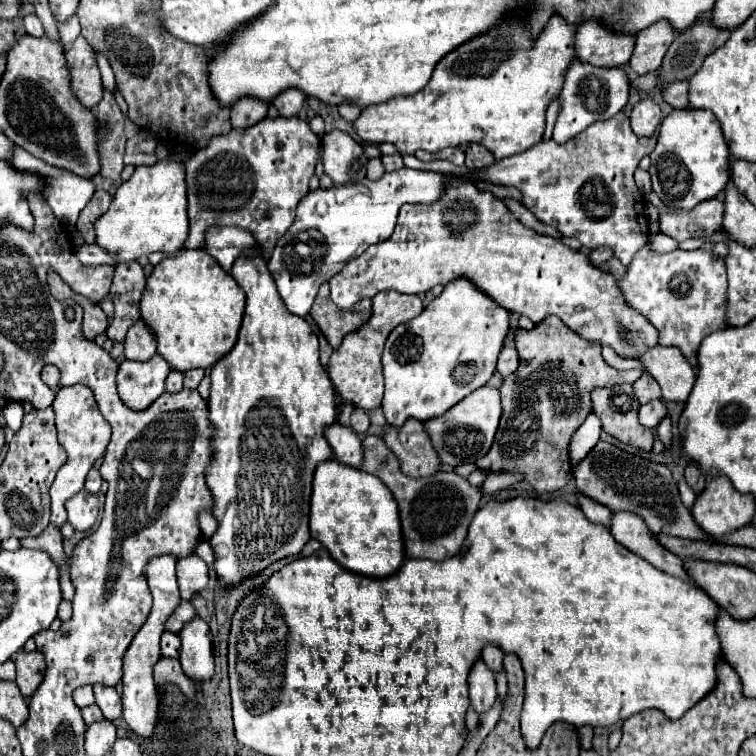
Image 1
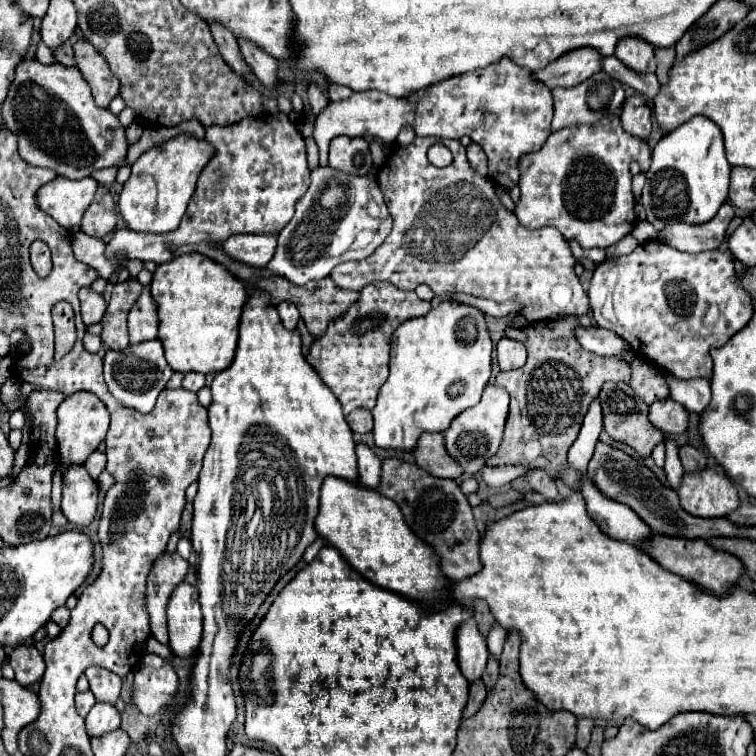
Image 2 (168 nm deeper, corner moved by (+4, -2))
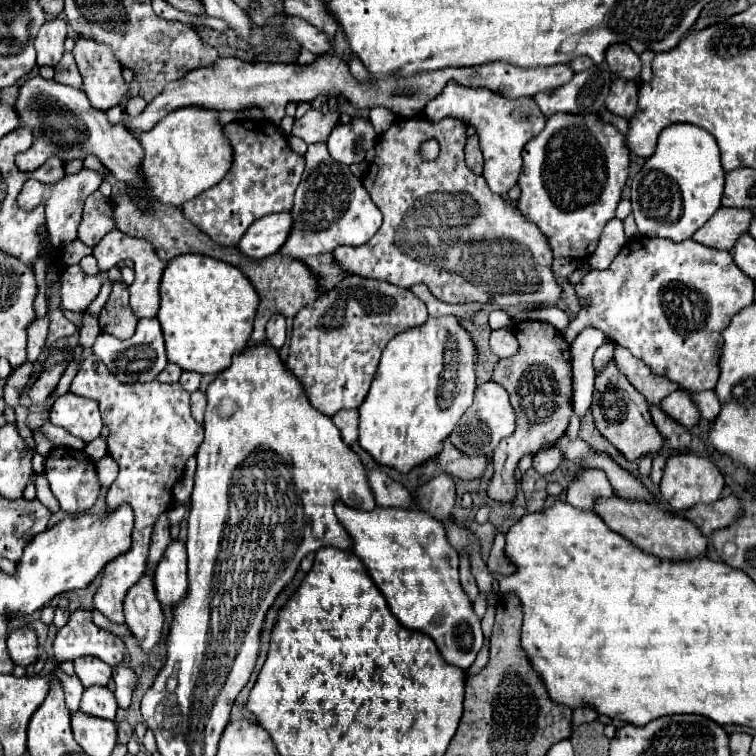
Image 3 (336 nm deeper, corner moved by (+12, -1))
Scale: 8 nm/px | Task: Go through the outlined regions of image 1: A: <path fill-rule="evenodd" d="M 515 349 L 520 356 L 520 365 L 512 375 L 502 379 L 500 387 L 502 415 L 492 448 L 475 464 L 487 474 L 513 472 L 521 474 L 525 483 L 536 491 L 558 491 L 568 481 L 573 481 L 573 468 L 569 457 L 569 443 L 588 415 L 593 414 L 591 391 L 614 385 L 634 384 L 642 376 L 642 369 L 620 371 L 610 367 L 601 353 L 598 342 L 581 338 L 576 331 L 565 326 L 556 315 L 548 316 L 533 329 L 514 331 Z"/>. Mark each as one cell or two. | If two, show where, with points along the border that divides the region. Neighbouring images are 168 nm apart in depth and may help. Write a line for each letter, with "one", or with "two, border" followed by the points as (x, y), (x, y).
A: one

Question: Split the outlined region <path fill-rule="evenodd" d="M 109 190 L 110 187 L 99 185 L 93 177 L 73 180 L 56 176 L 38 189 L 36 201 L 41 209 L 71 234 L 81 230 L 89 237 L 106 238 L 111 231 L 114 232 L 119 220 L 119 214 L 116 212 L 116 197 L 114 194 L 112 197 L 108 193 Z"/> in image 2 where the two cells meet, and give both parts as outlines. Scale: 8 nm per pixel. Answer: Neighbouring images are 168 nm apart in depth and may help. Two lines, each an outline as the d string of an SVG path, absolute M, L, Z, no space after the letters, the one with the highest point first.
M62 176L46 183L36 193L38 206L65 230L80 230L82 216L92 203L99 184L93 177L73 180Z
M99 185L94 199L82 216L80 230L89 237L106 238L119 220L116 212L116 197L110 195L110 187Z

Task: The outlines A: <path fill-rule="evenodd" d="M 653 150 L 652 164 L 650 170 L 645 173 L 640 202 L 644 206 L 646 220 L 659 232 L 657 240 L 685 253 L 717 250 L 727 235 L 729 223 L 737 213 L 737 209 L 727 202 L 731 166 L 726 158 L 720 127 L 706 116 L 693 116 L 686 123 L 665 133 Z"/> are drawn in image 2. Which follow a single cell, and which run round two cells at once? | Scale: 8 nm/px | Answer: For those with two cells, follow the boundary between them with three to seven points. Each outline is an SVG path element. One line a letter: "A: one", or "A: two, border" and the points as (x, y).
A: two, border (726, 202), (707, 221), (675, 221), (659, 232)

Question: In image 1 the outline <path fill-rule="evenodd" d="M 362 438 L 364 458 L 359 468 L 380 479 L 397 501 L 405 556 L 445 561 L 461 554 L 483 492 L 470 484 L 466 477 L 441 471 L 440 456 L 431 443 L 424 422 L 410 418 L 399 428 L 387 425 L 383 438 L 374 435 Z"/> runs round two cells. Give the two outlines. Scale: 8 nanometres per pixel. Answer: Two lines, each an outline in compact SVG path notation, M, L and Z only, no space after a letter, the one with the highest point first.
M410 418L402 427L387 425L383 440L401 463L401 471L413 478L441 471L440 456L431 443L424 422Z
M362 436L364 458L361 471L374 475L384 483L397 501L401 532L405 542L405 556L411 559L445 561L461 554L468 536L468 528L483 496L466 477L454 472L440 471L434 475L413 478L401 471L401 463L383 438Z

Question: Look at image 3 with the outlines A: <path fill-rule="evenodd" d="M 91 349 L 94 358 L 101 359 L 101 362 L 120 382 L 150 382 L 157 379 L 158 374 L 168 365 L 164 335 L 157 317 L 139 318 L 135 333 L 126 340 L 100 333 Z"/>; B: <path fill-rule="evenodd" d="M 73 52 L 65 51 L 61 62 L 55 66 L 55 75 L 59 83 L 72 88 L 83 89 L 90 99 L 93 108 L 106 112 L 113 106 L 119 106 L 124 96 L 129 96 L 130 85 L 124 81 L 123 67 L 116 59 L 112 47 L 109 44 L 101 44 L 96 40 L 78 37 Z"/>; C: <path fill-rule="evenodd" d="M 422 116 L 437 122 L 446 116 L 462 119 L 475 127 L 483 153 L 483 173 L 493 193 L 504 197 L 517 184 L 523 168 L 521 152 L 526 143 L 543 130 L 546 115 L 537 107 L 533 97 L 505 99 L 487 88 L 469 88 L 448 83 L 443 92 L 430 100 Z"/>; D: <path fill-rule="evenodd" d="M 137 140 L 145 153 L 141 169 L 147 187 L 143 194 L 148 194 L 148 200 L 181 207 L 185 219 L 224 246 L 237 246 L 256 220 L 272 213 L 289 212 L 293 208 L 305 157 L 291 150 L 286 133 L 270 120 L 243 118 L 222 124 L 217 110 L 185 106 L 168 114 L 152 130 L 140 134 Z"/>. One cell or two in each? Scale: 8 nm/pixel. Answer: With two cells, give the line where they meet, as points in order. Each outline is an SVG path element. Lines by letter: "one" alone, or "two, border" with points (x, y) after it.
A: one
B: two, border (71, 53), (80, 74), (83, 88)
C: one
D: two, border (225, 124), (224, 134), (232, 149), (231, 165), (217, 183), (193, 196), (180, 206)

